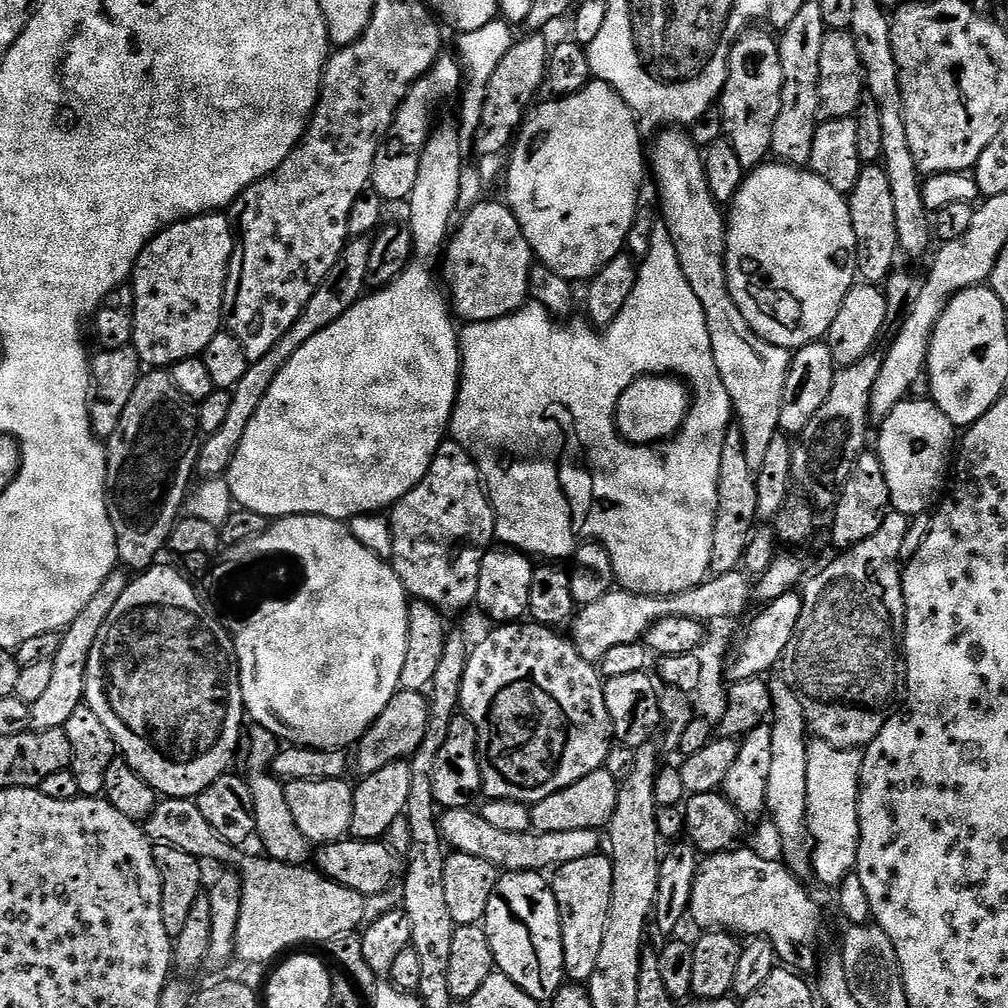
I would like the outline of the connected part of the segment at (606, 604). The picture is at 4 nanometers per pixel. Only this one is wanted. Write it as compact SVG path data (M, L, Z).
M737 570L712 576L697 588L667 598L644 596L641 592L613 590L606 594L606 598L598 598L598 602L585 604L575 613L570 624L570 639L582 654L582 658L600 662L614 646L625 646L647 637L649 628L664 616L694 618L701 622L727 615L736 618L748 604L748 581L749 577L743 571Z

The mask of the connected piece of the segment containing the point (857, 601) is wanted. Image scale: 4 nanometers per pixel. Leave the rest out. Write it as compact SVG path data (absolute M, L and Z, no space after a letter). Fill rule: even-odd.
M895 510L889 511L888 517L862 542L858 542L852 548L841 551L837 560L832 560L812 581L808 584L808 589L803 589L804 609L800 614L800 624L796 627L796 635L792 637L786 653L787 659L792 659L792 676L794 687L800 694L800 699L807 702L810 707L806 715L811 721L811 735L817 740L830 742L830 746L835 748L854 748L863 749L882 730L885 720L890 715L888 707L892 704L892 699L896 696L896 687L902 684L902 637L904 634L904 581L902 579L902 568L892 568L892 560L901 560L900 551L902 550L903 540L906 538L909 527L909 517Z

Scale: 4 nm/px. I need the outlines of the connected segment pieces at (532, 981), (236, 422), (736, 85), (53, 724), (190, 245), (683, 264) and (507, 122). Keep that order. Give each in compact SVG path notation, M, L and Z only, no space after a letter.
M504 872L496 881L496 890L490 894L482 927L490 942L490 950L496 959L495 967L508 976L530 998L551 1002L565 987L564 955L562 954L562 930L558 902L552 893L551 883L538 872Z
M349 239L338 262L334 262L334 270L330 270L330 274L326 274L322 286L318 286L314 290L310 302L306 302L298 322L294 322L294 326L290 326L290 330L286 330L286 334L282 334L282 338L278 338L276 345L270 350L266 350L266 354L262 354L262 358L249 363L246 374L242 374L236 387L231 389L226 418L221 424L215 425L213 432L216 433L205 444L203 441L199 445L196 472L199 475L202 474L201 477L220 478L227 473L229 466L232 465L234 454L242 442L242 434L246 434L246 426L250 426L250 418L254 418L258 406L262 406L262 398L266 398L266 390L270 390L274 378L278 378L278 370L282 370L282 366L286 366L286 362L290 362L290 358L294 358L296 351L302 346L306 346L306 342L310 342L310 338L314 338L314 334L326 330L326 326L338 322L338 318L342 318L342 314L346 314L346 310L350 310L350 306L357 304L361 296L365 295L371 249L371 239Z
M749 26L735 37L727 53L726 86L718 101L718 111L724 118L724 136L734 146L738 158L748 170L769 159L774 122L778 122L778 110L782 102L784 85L777 37L771 31L763 32L756 27L760 26Z
M117 568L111 572L93 598L90 598L90 602L86 604L78 618L65 629L58 654L52 660L53 677L50 678L45 693L30 708L30 724L35 731L63 727L70 720L71 714L74 714L74 710L83 703L85 672L88 669L90 650L93 649L94 640L102 628L102 623L109 617L110 610L120 599L123 590L126 590L129 579L129 573L125 569Z
M216 210L179 220L148 241L136 259L130 277L130 287L134 294L134 334L131 347L136 349L145 365L164 370L186 358L203 357L206 346L210 346L210 341L222 331L228 268L234 262L237 248L233 221L231 224L224 214Z
M668 126L663 130L665 132L657 138L656 145L650 148L650 176L660 187L658 212L676 247L679 275L684 276L690 290L694 290L694 298L702 302L714 362L738 421L746 462L750 462L755 470L766 462L770 441L780 432L782 394L792 365L792 352L766 342L750 327L746 318L742 318L742 310L738 310L734 298L728 293L726 216L710 194L702 149L687 131L679 127Z
M528 34L525 40L517 39L506 50L506 58L498 62L498 70L494 70L494 78L490 78L490 86L486 90L486 106L482 106L482 122L476 131L474 152L480 156L488 156L491 152L500 152L513 143L514 137L526 119L526 113L533 107L532 99L536 91L542 88L548 75L548 57L550 44L543 40L543 35Z

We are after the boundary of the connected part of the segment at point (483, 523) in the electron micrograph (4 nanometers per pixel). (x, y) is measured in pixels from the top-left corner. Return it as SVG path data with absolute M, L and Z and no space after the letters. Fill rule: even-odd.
M445 439L436 451L426 478L422 478L422 482L418 482L418 486L414 486L414 490L410 490L410 494L406 494L391 509L390 523L394 538L390 563L409 597L430 602L444 614L463 613L471 609L476 604L482 558L496 540L496 511L492 509L480 467L471 454L455 440Z

